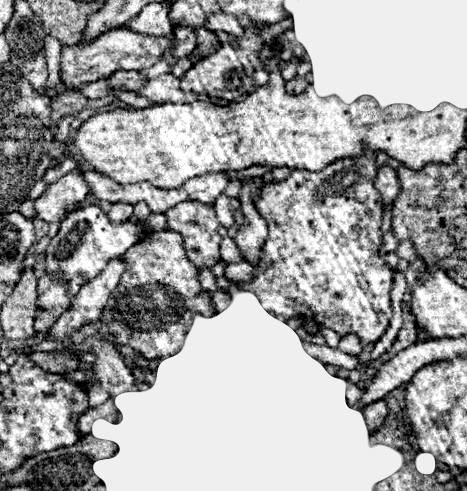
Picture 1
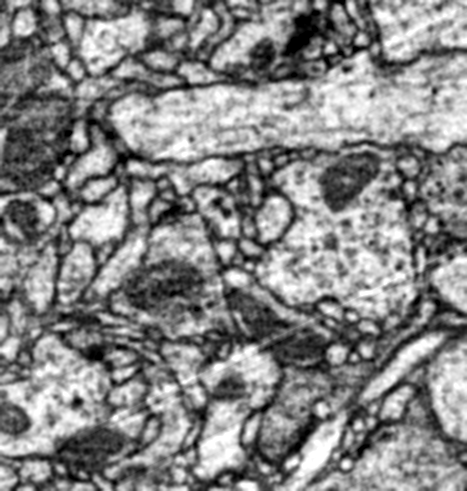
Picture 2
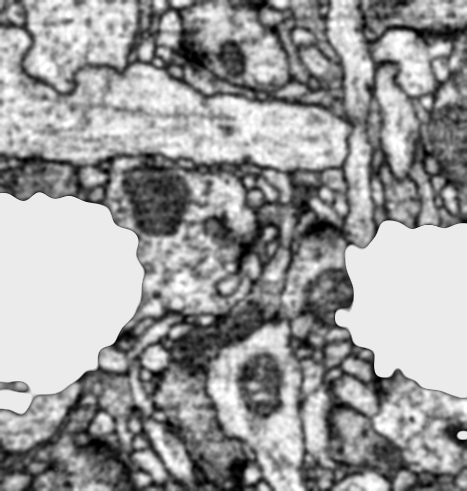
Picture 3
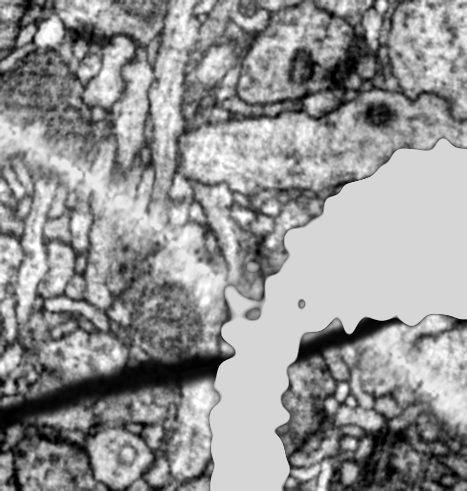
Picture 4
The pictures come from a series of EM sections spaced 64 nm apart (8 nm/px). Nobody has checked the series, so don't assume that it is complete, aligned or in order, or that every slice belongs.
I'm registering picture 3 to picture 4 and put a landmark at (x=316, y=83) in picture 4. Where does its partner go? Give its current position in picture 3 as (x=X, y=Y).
(x=211, y=66)

